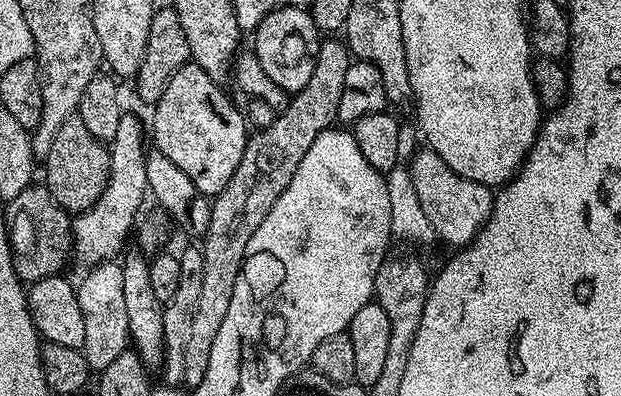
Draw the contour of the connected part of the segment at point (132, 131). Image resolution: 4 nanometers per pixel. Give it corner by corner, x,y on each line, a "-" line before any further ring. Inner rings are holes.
128,111
121,112
118,119
118,135
110,143
110,175
108,183
99,199
72,222
73,250
75,258
86,267
98,265
103,261
115,260
123,250
130,229
135,226
138,208
146,198
148,180
146,179
146,129

